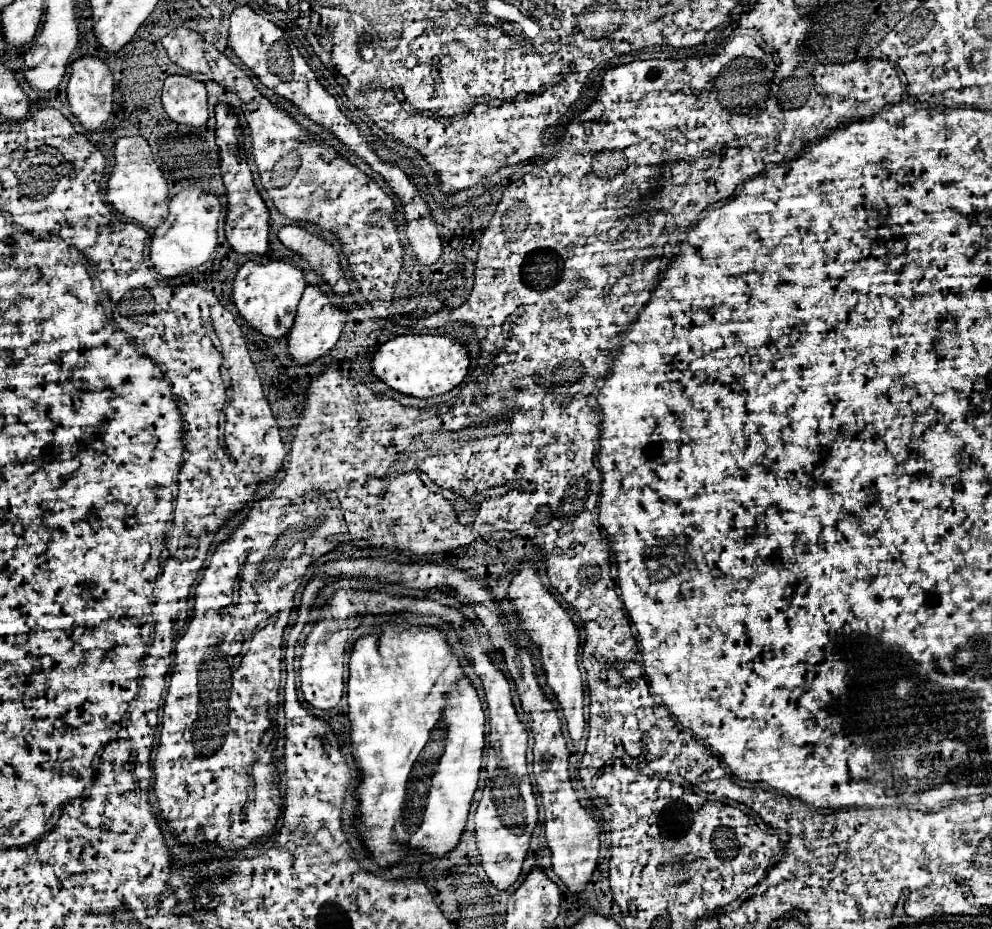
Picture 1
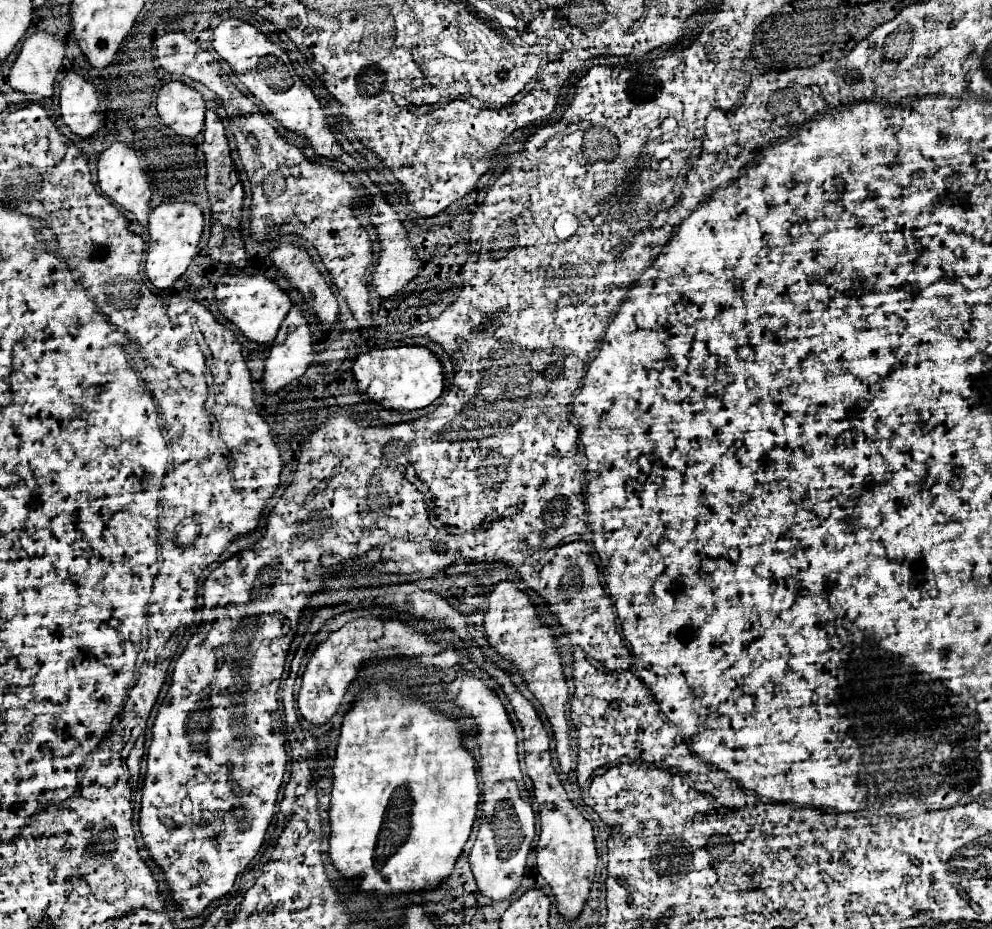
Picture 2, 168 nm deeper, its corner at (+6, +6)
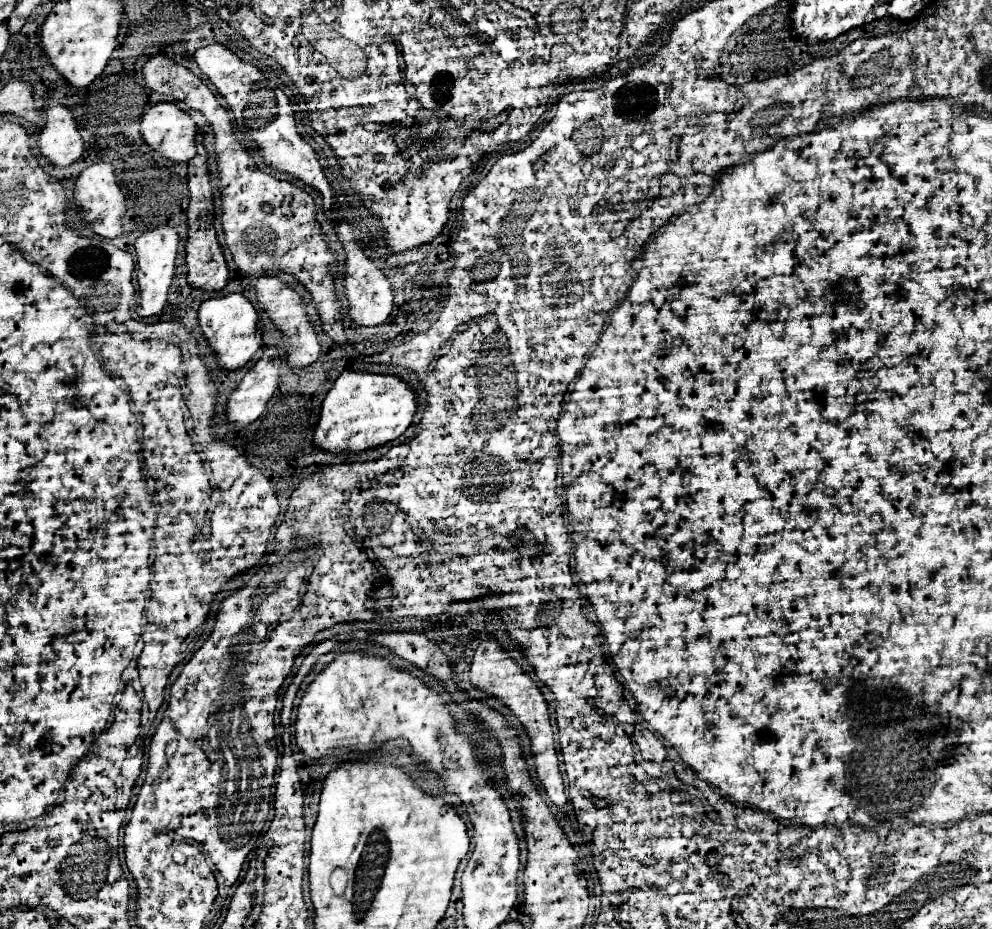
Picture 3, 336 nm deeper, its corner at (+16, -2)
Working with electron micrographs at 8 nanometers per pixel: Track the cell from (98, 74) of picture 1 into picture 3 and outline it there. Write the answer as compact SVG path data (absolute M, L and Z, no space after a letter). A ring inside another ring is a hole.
M58 105L46 111L46 125L38 137L38 149L54 167L68 167L80 159L84 143L66 107Z

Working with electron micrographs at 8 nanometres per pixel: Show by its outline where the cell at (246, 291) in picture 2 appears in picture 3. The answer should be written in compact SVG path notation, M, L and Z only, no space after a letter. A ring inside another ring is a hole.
M238 293L204 301L198 309L198 325L206 343L218 357L218 367L224 371L244 367L262 345L262 333L258 333L258 311L246 297Z

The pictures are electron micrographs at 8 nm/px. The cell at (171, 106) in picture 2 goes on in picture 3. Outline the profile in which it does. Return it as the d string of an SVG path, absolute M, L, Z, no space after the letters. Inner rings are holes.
M158 103L148 109L140 125L142 139L162 157L186 163L196 155L196 125L176 103Z

